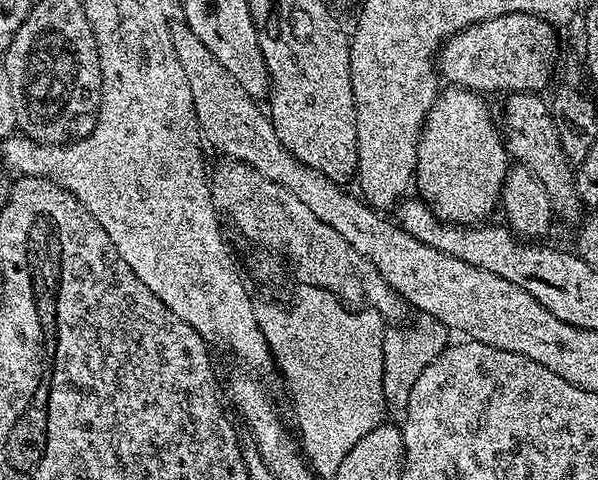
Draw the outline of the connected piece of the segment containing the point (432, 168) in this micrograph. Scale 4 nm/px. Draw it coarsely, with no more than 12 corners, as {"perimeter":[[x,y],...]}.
{"perimeter":[[480,92],[430,108],[415,187],[450,224],[498,207],[511,167]]}

